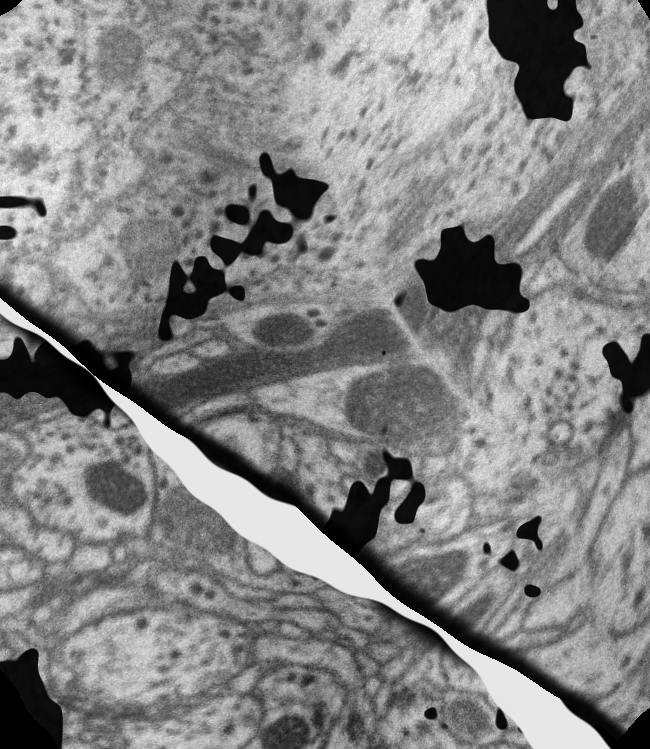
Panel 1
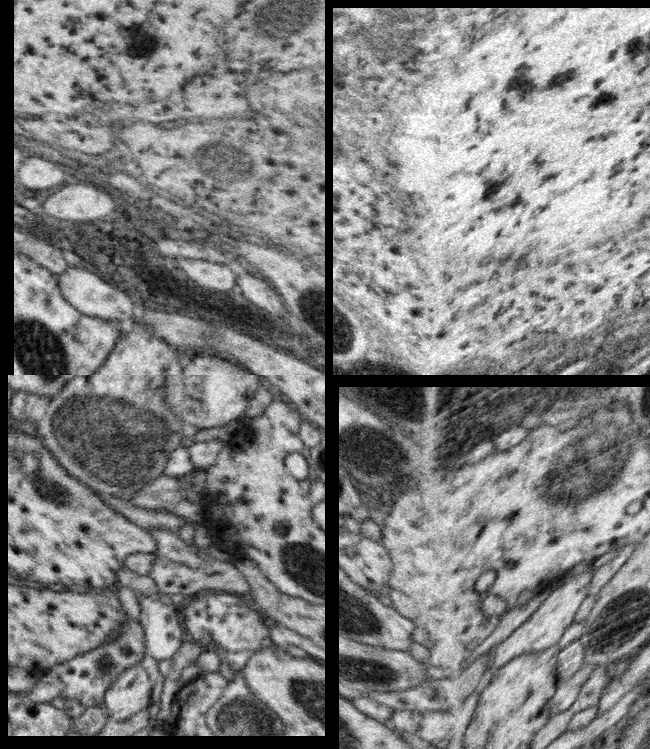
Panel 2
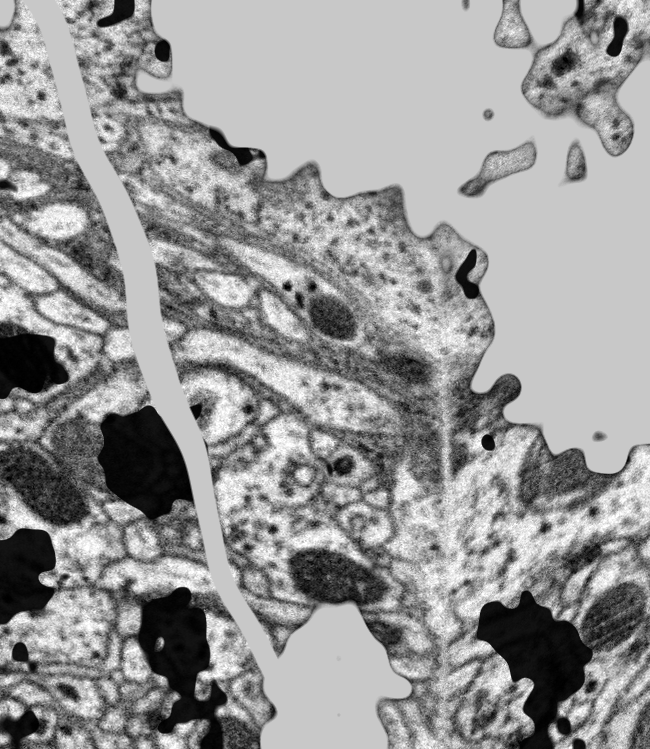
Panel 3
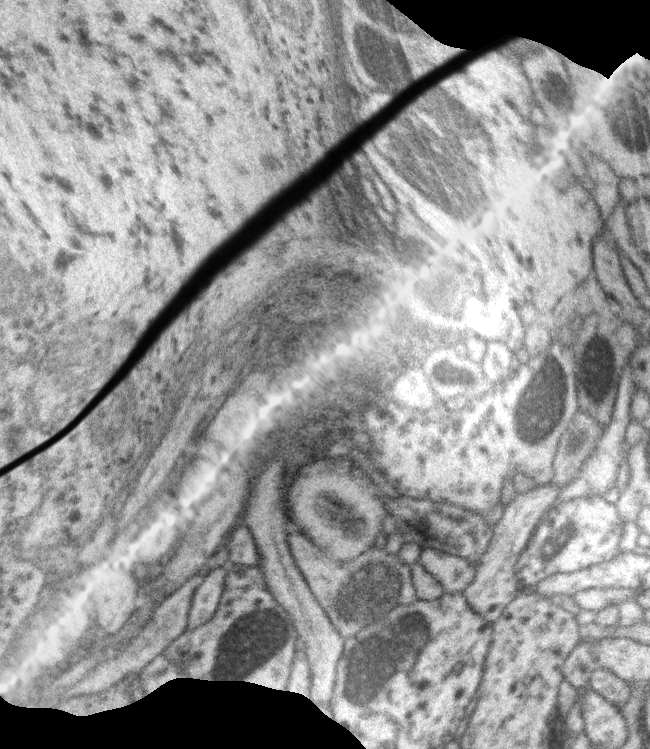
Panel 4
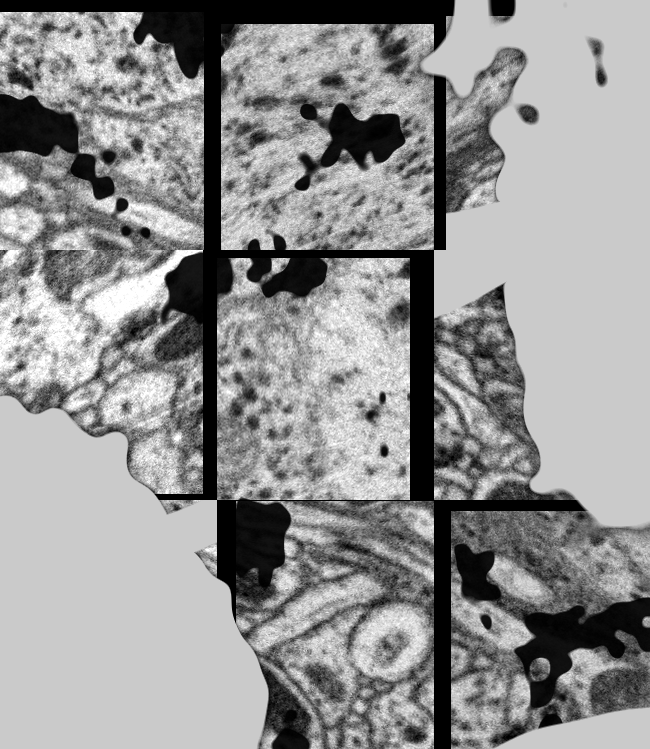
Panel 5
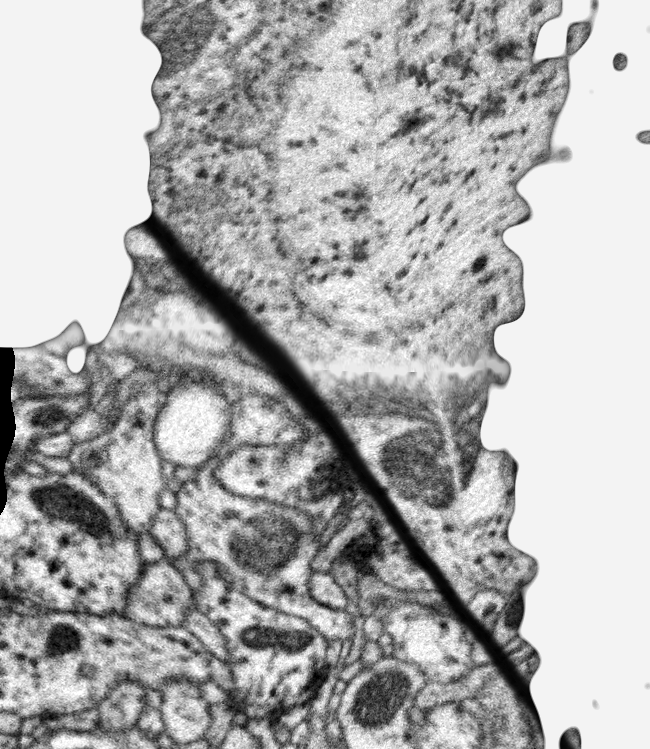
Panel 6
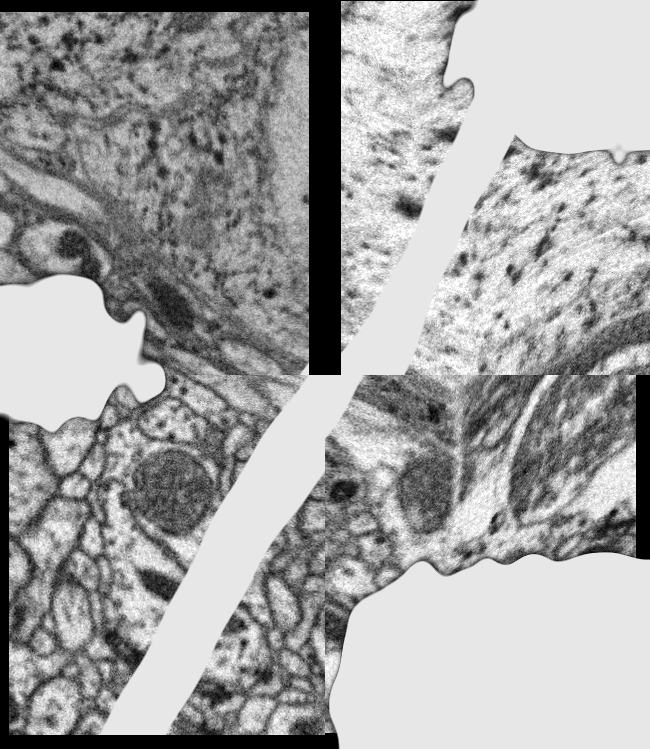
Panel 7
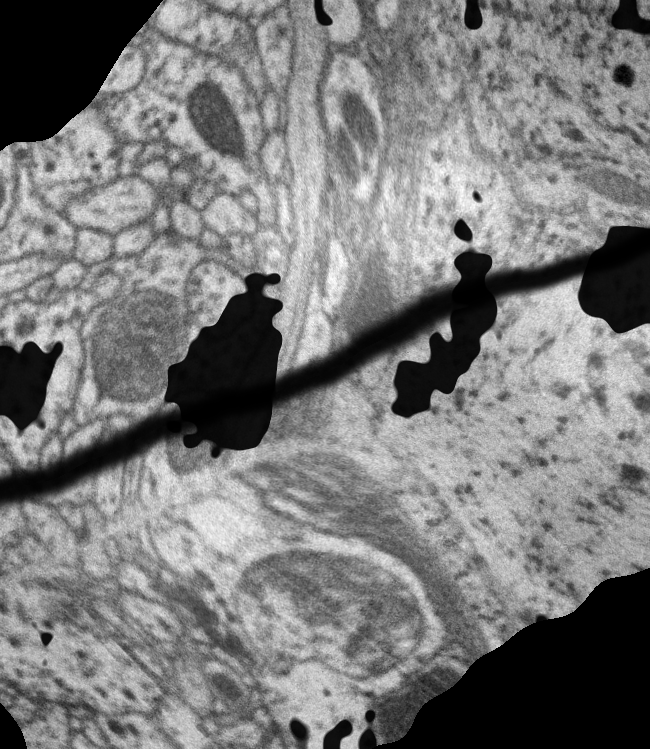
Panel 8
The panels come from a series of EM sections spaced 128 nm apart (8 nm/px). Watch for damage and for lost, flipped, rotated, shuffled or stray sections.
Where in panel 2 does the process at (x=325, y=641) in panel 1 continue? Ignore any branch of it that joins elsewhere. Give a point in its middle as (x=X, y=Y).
(x=163, y=634)

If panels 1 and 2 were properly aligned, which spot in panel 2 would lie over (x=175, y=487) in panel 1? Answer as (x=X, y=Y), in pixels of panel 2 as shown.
(x=104, y=401)

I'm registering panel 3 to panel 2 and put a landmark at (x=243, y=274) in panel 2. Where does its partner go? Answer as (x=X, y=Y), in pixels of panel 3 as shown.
(x=260, y=285)

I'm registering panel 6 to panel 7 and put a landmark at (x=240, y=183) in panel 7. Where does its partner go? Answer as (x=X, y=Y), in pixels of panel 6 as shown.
(x=225, y=197)

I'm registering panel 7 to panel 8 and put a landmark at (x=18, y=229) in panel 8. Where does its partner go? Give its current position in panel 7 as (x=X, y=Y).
(x=23, y=553)

